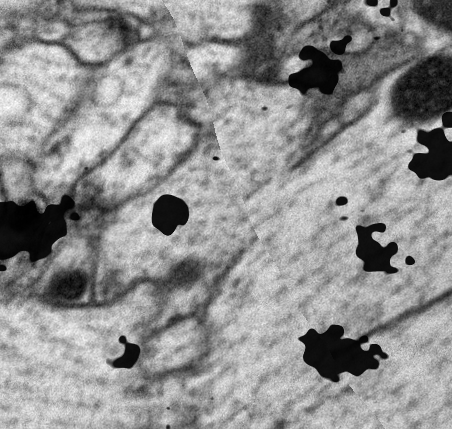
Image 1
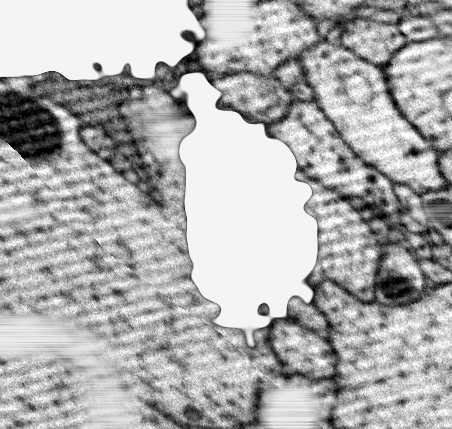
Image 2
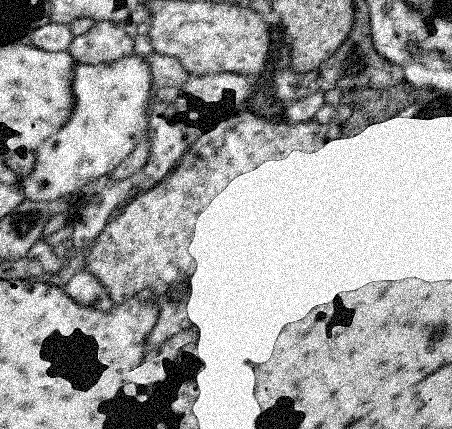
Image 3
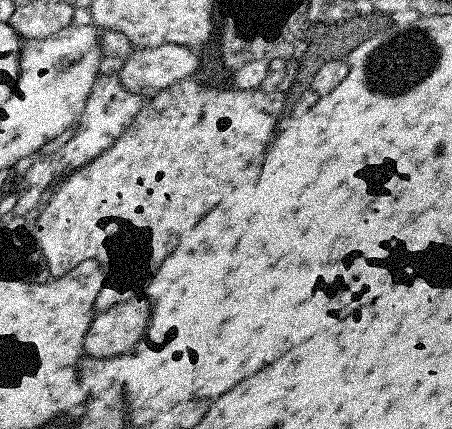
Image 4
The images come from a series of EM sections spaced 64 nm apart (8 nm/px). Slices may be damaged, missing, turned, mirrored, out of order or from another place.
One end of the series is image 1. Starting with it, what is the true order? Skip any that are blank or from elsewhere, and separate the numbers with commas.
1, 2, 4, 3

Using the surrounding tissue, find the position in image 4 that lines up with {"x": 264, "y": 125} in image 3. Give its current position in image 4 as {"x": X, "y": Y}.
{"x": 201, "y": 96}

